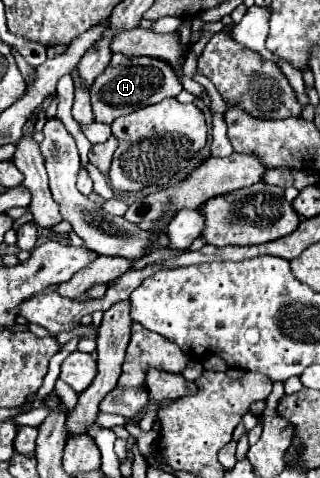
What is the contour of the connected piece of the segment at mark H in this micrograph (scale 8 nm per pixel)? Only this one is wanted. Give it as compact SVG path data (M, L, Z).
M112 54L110 64L90 86L94 120L102 124L112 124L118 116L126 116L150 104L158 104L160 100L178 96L180 92L182 92L182 84L178 82L178 78L174 78L174 70L170 70L166 62L158 62L154 58L142 58L142 56L126 58L124 54Z

